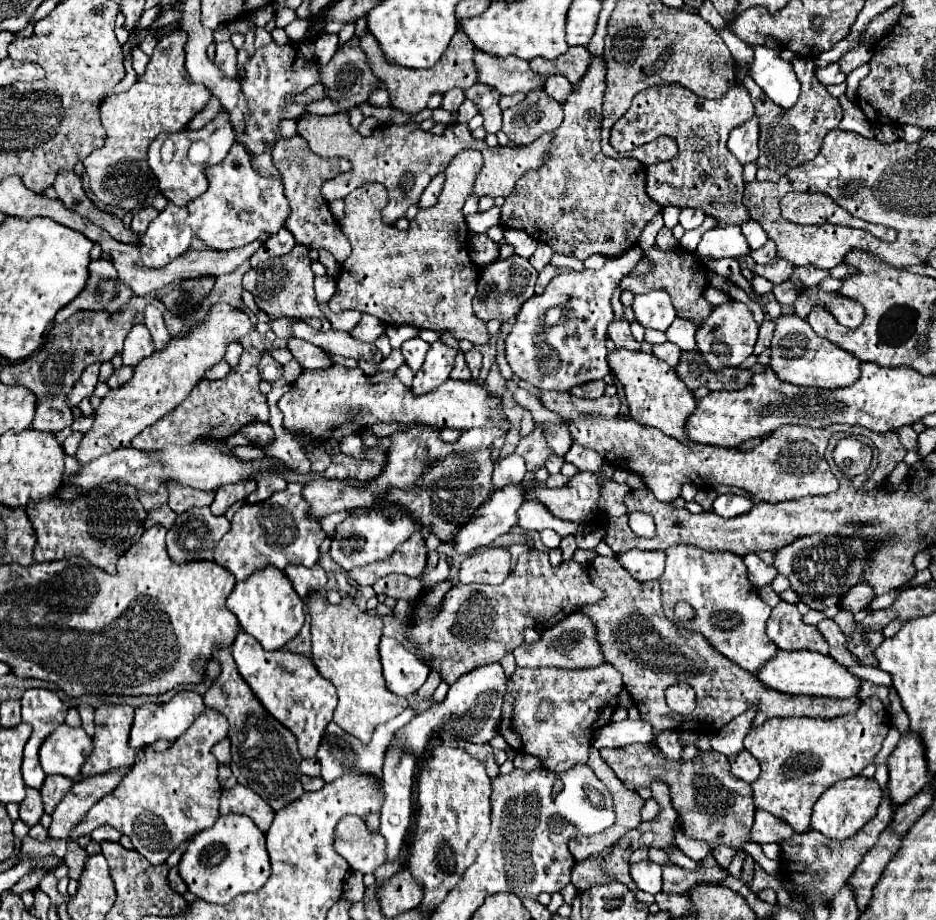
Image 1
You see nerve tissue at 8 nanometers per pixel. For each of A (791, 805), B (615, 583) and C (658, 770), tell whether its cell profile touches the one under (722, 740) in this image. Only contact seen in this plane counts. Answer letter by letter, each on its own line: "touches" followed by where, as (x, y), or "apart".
A: touches (745, 737)
B: touches (738, 716)
C: touches (720, 752)

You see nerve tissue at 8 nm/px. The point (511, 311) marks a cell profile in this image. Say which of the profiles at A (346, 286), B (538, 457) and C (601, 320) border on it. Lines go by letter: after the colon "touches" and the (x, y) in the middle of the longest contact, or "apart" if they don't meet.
A: touches (473, 299)
B: apart
C: touches (523, 305)

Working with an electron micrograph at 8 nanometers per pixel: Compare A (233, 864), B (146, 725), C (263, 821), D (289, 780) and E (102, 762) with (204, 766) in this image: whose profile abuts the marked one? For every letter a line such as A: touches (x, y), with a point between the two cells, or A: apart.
A: touches (206, 828)
B: touches (191, 725)
C: touches (218, 802)
D: touches (223, 716)
E: touches (133, 759)

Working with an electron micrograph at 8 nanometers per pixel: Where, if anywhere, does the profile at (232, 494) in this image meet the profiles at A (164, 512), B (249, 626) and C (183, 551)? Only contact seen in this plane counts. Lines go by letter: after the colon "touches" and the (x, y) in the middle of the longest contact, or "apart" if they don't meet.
A: apart
B: apart
C: touches (215, 514)

